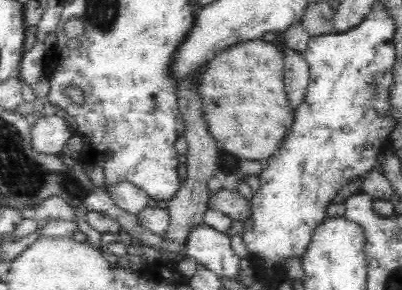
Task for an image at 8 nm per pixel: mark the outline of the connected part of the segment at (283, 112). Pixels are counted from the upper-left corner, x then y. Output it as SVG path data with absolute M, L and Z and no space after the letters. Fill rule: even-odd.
M261 39L250 40L244 42L244 44L237 43L225 49L222 53L218 53L216 60L212 64L208 64L207 68L208 70L202 74L202 88L200 88L200 93L202 93L202 99L204 99L204 115L206 115L206 121L208 121L208 129L210 129L214 139L220 145L221 150L236 156L238 159L261 160L266 163L280 151L284 140L287 138L290 130L292 130L292 124L294 124L295 118L294 105L288 99L287 88L284 83L284 60L278 48L274 44L266 43Z

